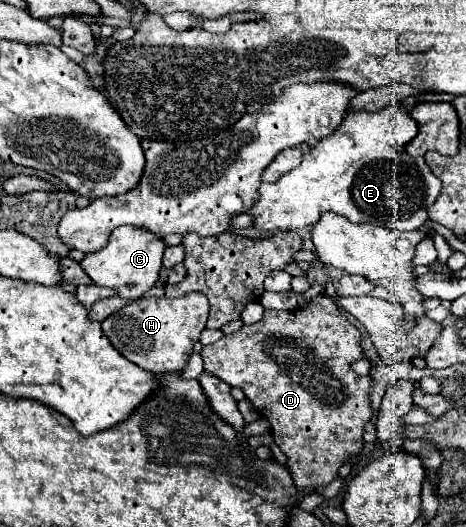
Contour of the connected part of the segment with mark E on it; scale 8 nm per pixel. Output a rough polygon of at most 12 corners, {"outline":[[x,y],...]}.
{"outline":[[400,103],[346,115],[260,185],[260,231],[332,211],[418,229],[440,179]]}

